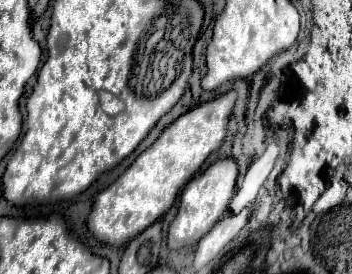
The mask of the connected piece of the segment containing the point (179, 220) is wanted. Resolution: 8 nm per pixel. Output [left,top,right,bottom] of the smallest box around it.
[168,159,238,249]

